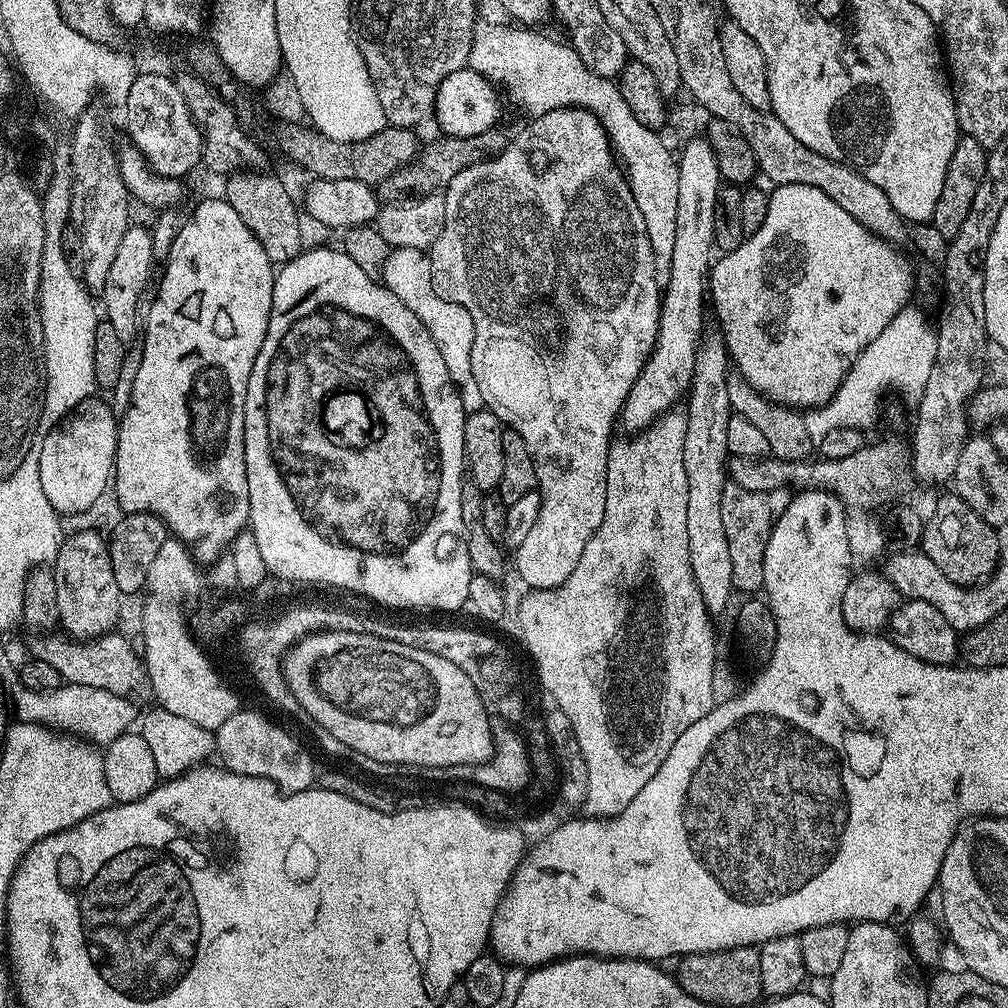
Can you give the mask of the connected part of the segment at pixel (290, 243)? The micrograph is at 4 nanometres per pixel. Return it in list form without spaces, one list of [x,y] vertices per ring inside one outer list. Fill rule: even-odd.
[[[241,170],[231,173],[224,184],[223,199],[228,201],[234,210],[238,210],[238,218],[250,226],[250,230],[262,242],[262,250],[266,250],[266,258],[273,265],[286,266],[301,252],[305,251],[304,232],[300,229],[298,204],[292,201],[288,188],[276,176],[267,176],[264,170]]]

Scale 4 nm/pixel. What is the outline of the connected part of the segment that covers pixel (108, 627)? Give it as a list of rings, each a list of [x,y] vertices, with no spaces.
[[[76,532],[67,537],[54,559],[54,579],[56,581],[56,619],[59,627],[67,635],[81,641],[91,642],[97,636],[106,636],[117,627],[120,620],[120,600],[118,582],[114,582],[114,570],[110,566],[108,540],[96,532]]]

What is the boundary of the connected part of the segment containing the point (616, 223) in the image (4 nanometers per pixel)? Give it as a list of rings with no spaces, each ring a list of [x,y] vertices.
[[[573,106],[571,108],[555,108],[546,114],[529,119],[527,122],[529,124],[517,136],[513,135],[506,147],[497,156],[491,160],[480,161],[476,165],[467,166],[466,170],[462,170],[460,174],[455,175],[454,179],[448,184],[448,187],[443,190],[442,195],[444,205],[446,206],[446,218],[442,226],[442,234],[438,234],[438,238],[432,243],[430,259],[427,261],[426,266],[432,271],[432,285],[437,294],[440,295],[441,301],[458,308],[465,308],[474,322],[474,346],[470,346],[470,370],[474,374],[474,382],[478,382],[478,390],[484,399],[484,407],[489,408],[494,414],[498,414],[498,418],[504,425],[511,429],[511,431],[517,432],[522,438],[522,442],[526,442],[526,450],[530,450],[530,454],[532,455],[532,461],[536,467],[536,482],[541,496],[541,510],[538,513],[537,522],[531,527],[530,534],[514,550],[514,556],[516,556],[517,574],[528,583],[527,587],[529,589],[535,590],[538,588],[556,588],[559,584],[564,584],[566,578],[570,578],[570,574],[576,572],[578,558],[584,556],[586,542],[590,542],[590,538],[598,530],[598,526],[602,526],[602,518],[606,514],[608,450],[614,440],[612,426],[615,422],[617,425],[618,417],[621,415],[626,398],[630,394],[630,390],[634,386],[638,374],[644,369],[644,363],[648,361],[649,354],[656,347],[656,335],[658,334],[658,326],[660,325],[662,288],[661,285],[656,285],[658,283],[658,277],[656,275],[656,267],[654,266],[654,254],[650,250],[650,238],[646,234],[646,222],[642,222],[642,210],[638,210],[638,202],[634,202],[634,194],[628,185],[627,175],[622,171],[621,165],[614,155],[614,145],[608,138],[607,130],[600,125],[600,120],[597,116],[593,112],[586,111],[585,108]]]

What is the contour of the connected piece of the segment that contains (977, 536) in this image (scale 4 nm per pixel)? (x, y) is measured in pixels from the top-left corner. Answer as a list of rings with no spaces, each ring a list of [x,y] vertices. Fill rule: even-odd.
[[[955,494],[944,496],[937,502],[932,517],[927,517],[919,547],[926,558],[930,558],[930,562],[934,562],[934,566],[938,566],[938,570],[950,578],[950,582],[961,584],[964,588],[983,584],[1000,562],[997,529],[982,522],[982,518],[978,518],[978,514],[974,514],[974,510]]]

